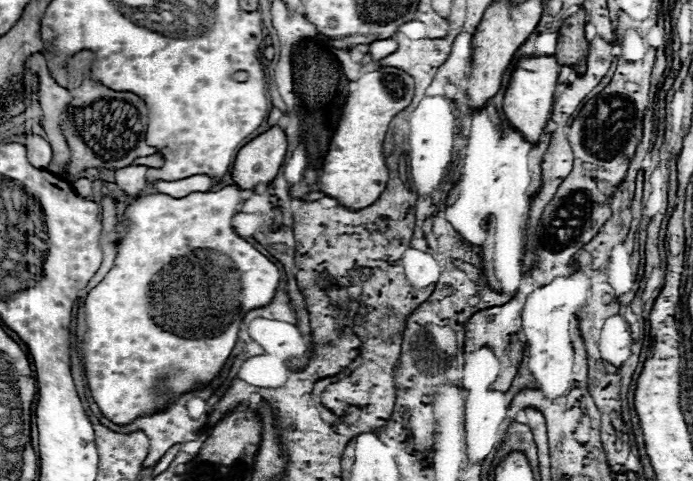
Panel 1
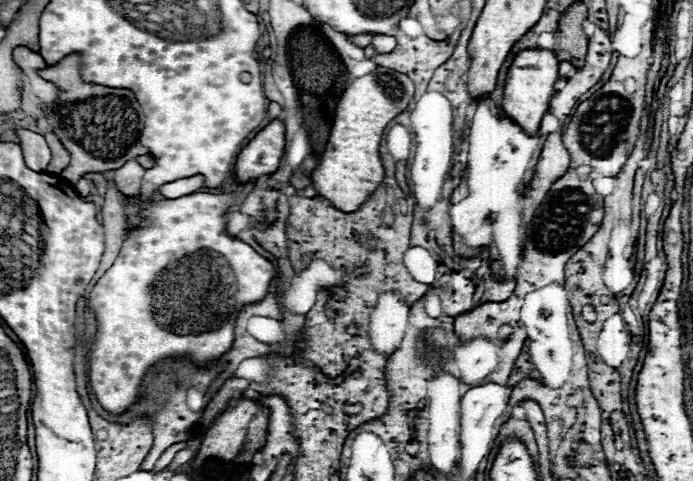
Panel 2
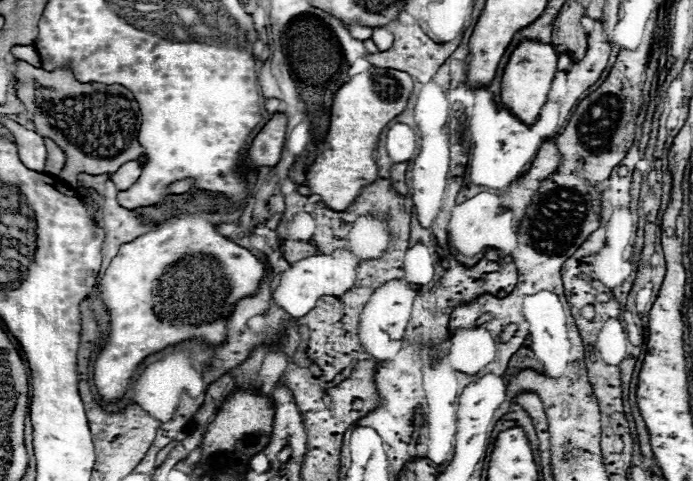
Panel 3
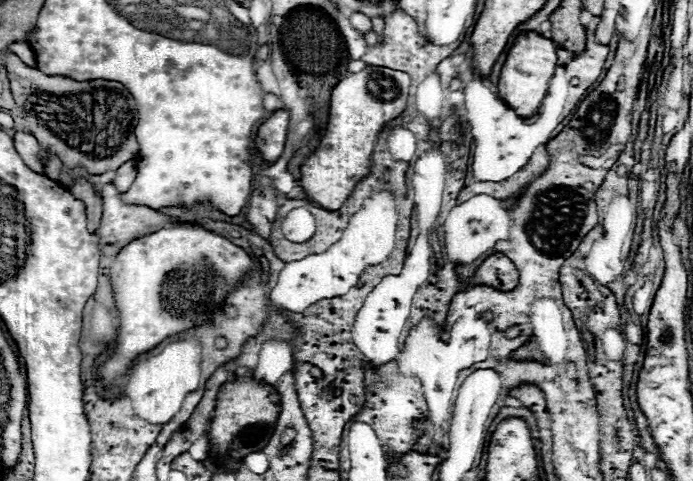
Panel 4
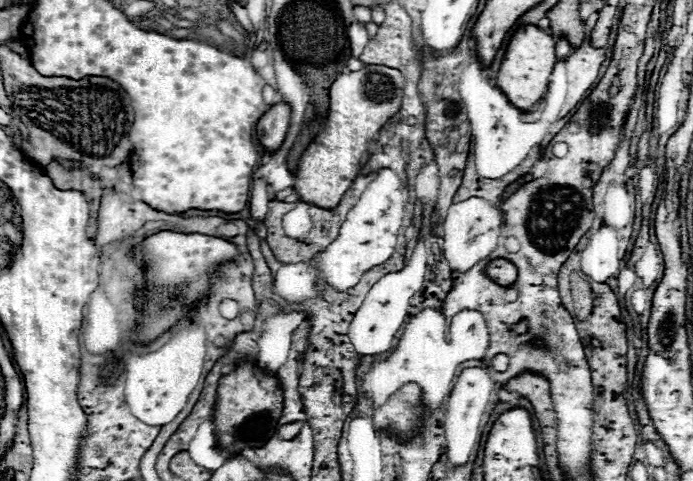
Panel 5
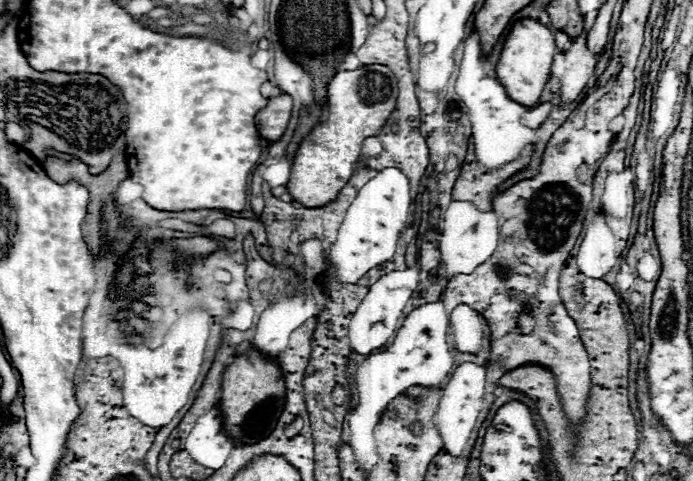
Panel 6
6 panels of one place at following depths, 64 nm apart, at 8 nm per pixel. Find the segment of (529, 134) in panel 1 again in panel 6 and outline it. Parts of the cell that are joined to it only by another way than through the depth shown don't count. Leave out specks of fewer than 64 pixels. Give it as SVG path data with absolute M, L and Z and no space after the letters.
M524 18L518 20L510 34L506 36L502 54L500 54L500 62L496 66L496 74L498 74L498 82L506 88L506 94L522 104L522 106L534 106L538 104L538 98L546 86L546 82L550 80L550 66L552 66L552 58L556 54L556 46L554 46L554 36L550 32L548 26L534 22L532 18Z

